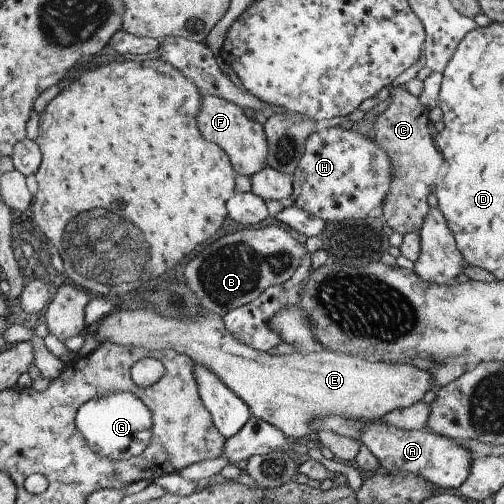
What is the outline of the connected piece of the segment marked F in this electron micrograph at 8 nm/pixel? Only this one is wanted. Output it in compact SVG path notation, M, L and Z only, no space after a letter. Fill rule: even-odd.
M203 94L197 112L197 130L206 141L216 144L227 154L235 175L250 177L266 167L267 142L262 126L257 121L247 118L243 110L233 102Z

